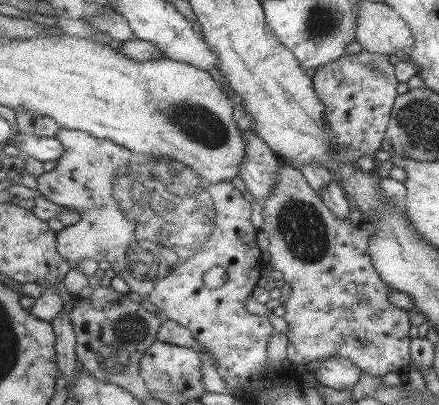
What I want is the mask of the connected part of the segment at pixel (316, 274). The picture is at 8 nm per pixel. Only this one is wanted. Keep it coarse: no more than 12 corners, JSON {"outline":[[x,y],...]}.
{"outline":[[287,163],[261,204],[290,361],[413,362],[375,232]]}

